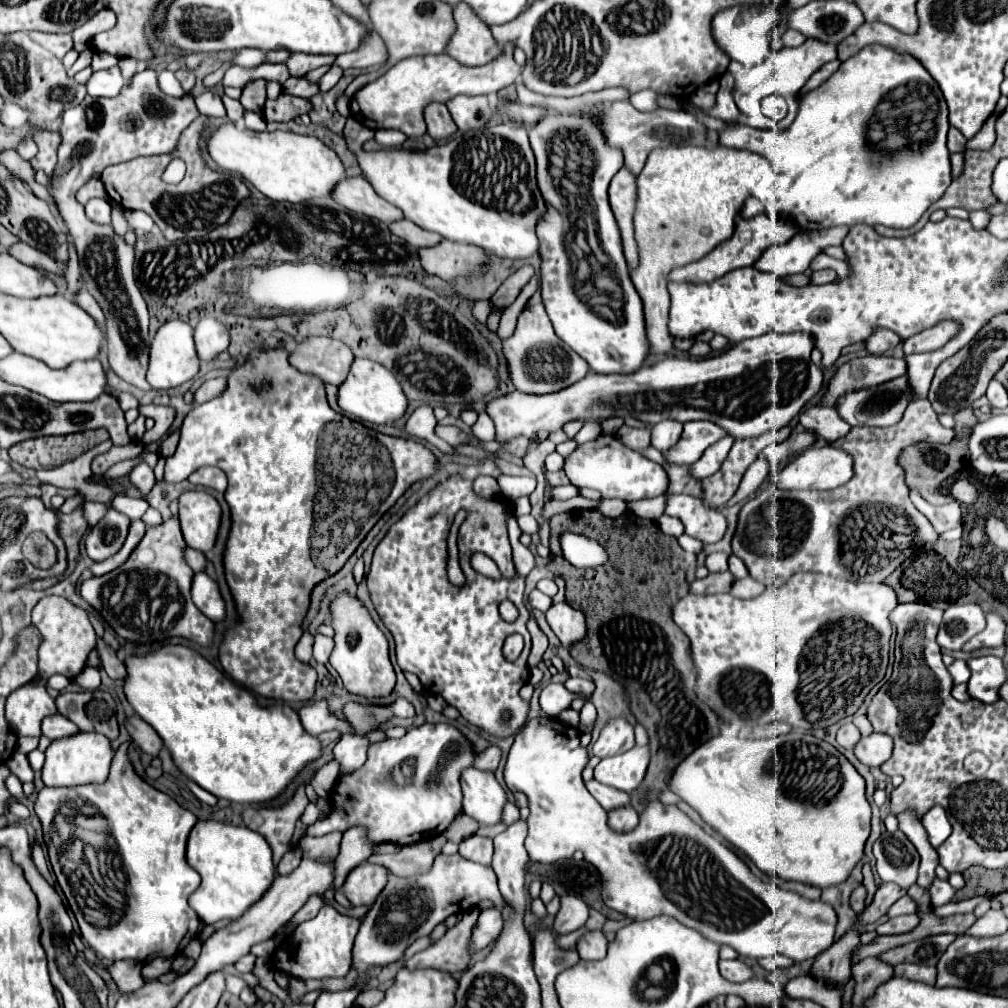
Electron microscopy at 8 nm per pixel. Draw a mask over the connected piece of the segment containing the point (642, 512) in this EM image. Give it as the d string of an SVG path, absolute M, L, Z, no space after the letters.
M663 496L649 498L649 500L639 500L639 502L629 502L627 510L631 510L635 516L657 520L663 514Z

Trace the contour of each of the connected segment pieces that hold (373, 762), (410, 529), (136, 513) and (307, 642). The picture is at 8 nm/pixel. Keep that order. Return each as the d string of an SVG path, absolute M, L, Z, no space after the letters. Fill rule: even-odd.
M423 724L409 730L399 740L387 738L385 742L373 744L367 764L333 786L331 802L335 804L335 810L331 816L309 826L307 834L325 836L361 824L369 828L371 840L397 846L409 844L409 836L413 834L441 834L459 814L463 814L461 774L475 766L477 754L473 744L451 724ZM401 766L413 768L411 778L395 778L395 770Z
M453 474L431 488L387 530L375 548L367 586L383 624L393 634L401 670L417 674L429 694L443 696L467 722L481 726L495 736L511 736L523 726L529 712L529 704L519 698L519 688L529 680L527 656L531 648L531 636L527 632L529 610L523 604L525 576L515 572L507 536L511 504L497 496L491 502L495 502L495 514L499 514L501 550L507 552L501 568L501 590L463 590L449 582L447 536L455 514L461 508L467 508L469 502L479 502L481 508L491 510L491 504L475 494L473 482L459 474ZM503 600L511 600L517 606L517 622L507 624L501 620L497 608ZM515 632L525 638L525 648L515 662L507 662L501 648L505 638ZM503 712L509 712L509 720L503 718Z
M115 496L113 500L113 508L123 512L129 518L143 518L143 514L147 512L149 504L145 498L129 498L129 496Z
M303 634L295 646L295 656L299 662L311 662L311 648L313 648L313 634Z

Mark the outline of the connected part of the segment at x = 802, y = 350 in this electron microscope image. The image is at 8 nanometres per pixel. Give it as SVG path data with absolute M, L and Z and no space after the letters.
M769 332L767 336L759 336L755 340L743 340L729 348L721 356L705 358L705 360L691 360L691 358L667 358L657 362L655 366L641 366L633 374L595 374L589 372L583 380L577 384L563 388L553 394L533 396L523 392L511 392L507 396L495 398L487 406L487 414L495 422L497 440L499 442L511 442L517 436L531 438L539 430L555 432L563 428L569 420L605 420L611 416L633 416L645 424L657 424L663 420L677 420L681 424L689 420L709 420L725 428L735 440L739 438L755 438L769 430L777 430L789 424L789 420L809 402L823 384L823 372L819 366L815 366L809 358L813 350L811 336L807 334L787 334L787 336L775 336L775 332Z

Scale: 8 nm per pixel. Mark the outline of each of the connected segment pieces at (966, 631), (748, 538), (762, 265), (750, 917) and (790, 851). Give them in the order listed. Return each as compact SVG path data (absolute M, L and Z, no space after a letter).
M951 604L939 626L937 644L943 650L961 650L961 646L985 628L985 614L979 604Z
M929 400L911 402L895 426L884 428L852 427L844 438L831 445L841 448L853 456L853 478L835 488L835 490L803 490L803 492L783 492L769 490L755 498L751 498L741 514L737 524L737 534L733 538L733 552L745 562L749 576L763 582L765 586L783 586L793 574L803 570L837 574L849 580L865 580L865 582L883 582L891 572L895 572L903 560L913 558L921 550L933 550L939 534L933 530L931 522L913 506L909 500L909 488L905 484L905 470L899 464L899 456L903 448L917 442L935 442L935 444L951 444L955 440L955 430L941 426L935 410Z
M847 226L829 228L823 232L797 232L789 242L771 246L761 254L761 258L755 262L757 270L771 272L775 276L791 276L805 272L811 264L811 260L821 254L827 246L841 246L843 238L847 236Z
M545 716L531 720L515 738L507 764L505 782L511 792L523 792L529 800L531 816L529 836L525 848L533 862L555 864L565 858L573 858L575 850L583 850L585 860L591 862L605 878L603 902L629 916L631 920L649 920L661 914L675 916L679 922L703 932L709 940L717 944L727 944L735 948L745 958L763 960L775 954L783 954L795 962L815 958L833 944L837 914L821 900L807 900L799 894L781 890L777 884L767 884L737 858L727 846L709 836L699 824L691 822L677 806L667 806L663 802L651 802L639 816L639 828L629 834L611 832L607 826L605 810L587 792L583 782L583 768L587 766L587 750L579 746L577 728L563 726L559 720L545 720Z
M801 730L767 740L711 738L679 764L669 790L695 808L727 842L747 854L759 870L807 886L831 888L843 884L861 862L865 842L871 834L871 806L865 798L865 780L861 774L829 742Z

